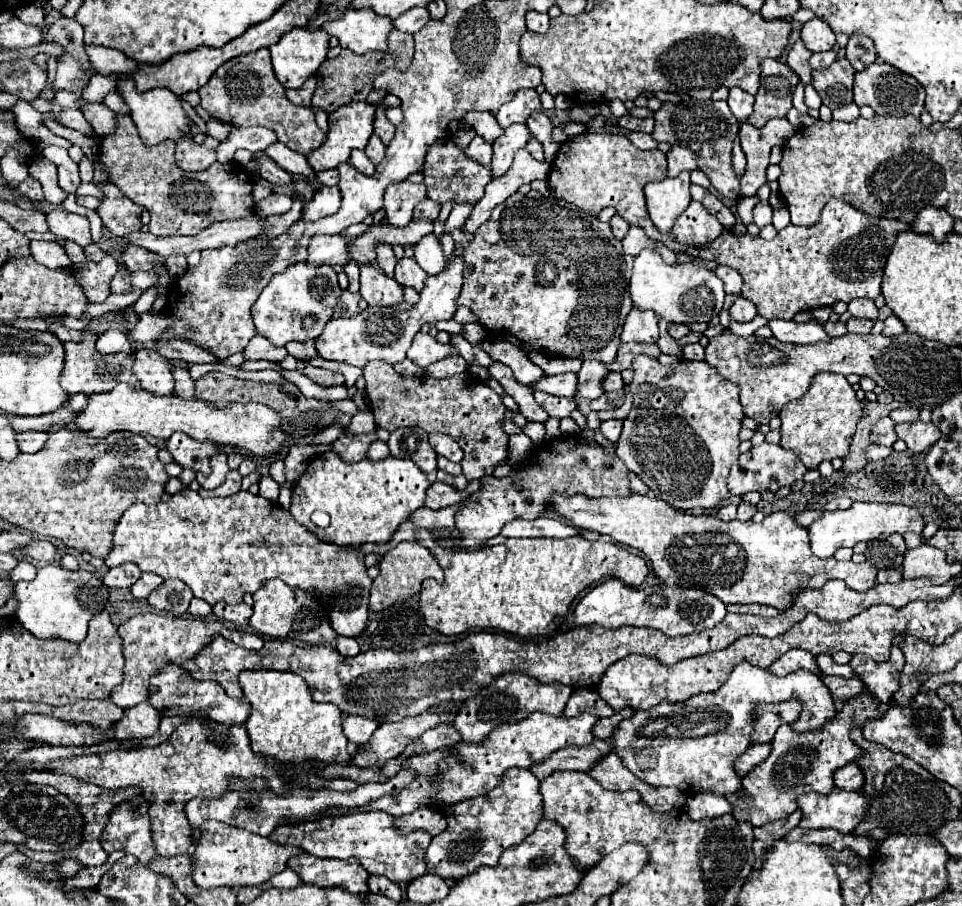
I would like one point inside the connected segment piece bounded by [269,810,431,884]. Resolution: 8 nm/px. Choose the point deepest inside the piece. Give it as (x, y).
(381, 848)

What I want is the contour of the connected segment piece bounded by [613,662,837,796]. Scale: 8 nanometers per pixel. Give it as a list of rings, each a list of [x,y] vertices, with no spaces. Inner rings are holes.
[[[743,662],[735,666],[731,672],[731,678],[715,692],[699,694],[695,698],[689,698],[687,702],[671,704],[671,702],[659,702],[659,706],[651,710],[637,710],[633,718],[623,720],[613,734],[613,746],[617,756],[623,760],[623,764],[643,782],[651,786],[677,786],[683,794],[733,794],[741,790],[741,780],[735,774],[735,760],[753,744],[751,742],[751,730],[755,730],[755,708],[759,704],[781,704],[791,698],[797,698],[801,702],[801,714],[795,722],[791,722],[793,730],[799,732],[811,732],[821,730],[831,718],[835,718],[835,704],[831,698],[831,692],[821,682],[821,678],[809,670],[795,670],[787,676],[775,676],[767,670],[759,670],[757,666],[751,666],[749,662]]]

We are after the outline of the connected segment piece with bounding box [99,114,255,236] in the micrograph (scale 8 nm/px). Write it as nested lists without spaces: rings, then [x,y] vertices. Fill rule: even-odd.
[[[117,114],[115,132],[101,138],[99,162],[109,182],[135,204],[149,210],[149,232],[155,236],[195,236],[215,222],[245,218],[255,210],[251,196],[253,180],[239,162],[213,162],[207,170],[195,174],[179,170],[175,162],[175,142],[167,140],[145,146],[129,114]]]

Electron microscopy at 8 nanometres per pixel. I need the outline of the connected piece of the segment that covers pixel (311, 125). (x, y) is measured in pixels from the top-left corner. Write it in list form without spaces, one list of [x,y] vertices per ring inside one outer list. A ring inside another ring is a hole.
[[[267,48],[227,60],[223,66],[217,68],[211,80],[203,88],[199,88],[199,96],[201,96],[201,106],[213,118],[227,122],[231,126],[271,128],[277,134],[279,142],[283,142],[287,148],[295,152],[309,154],[325,138],[325,134],[315,124],[313,110],[305,106],[295,106],[285,98],[285,88],[279,84],[279,80],[273,74]]]

